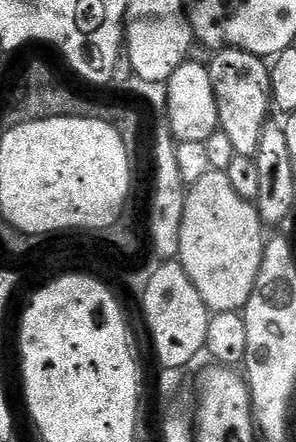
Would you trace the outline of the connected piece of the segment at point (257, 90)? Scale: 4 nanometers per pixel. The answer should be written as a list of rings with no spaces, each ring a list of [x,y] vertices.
[[[233,47],[215,52],[211,58],[212,63],[209,62],[207,68],[210,81],[214,85],[214,97],[218,101],[219,130],[224,131],[230,141],[234,141],[234,149],[238,155],[255,156],[262,129],[274,107],[269,64],[259,55]]]

